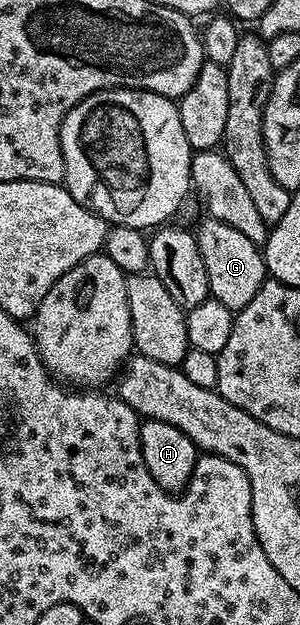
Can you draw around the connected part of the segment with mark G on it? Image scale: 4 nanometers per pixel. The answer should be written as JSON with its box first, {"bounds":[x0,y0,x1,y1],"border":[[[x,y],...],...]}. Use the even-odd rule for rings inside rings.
{"bounds":[194,218,266,310],"border":[[[204,218],[194,235],[198,242],[198,250],[202,250],[202,262],[206,262],[206,278],[210,278],[208,291],[211,299],[222,302],[222,306],[239,310],[245,308],[258,294],[258,290],[266,279],[264,254],[261,245],[250,242],[246,234],[234,230],[234,226],[226,226],[226,222],[218,222]]]}

